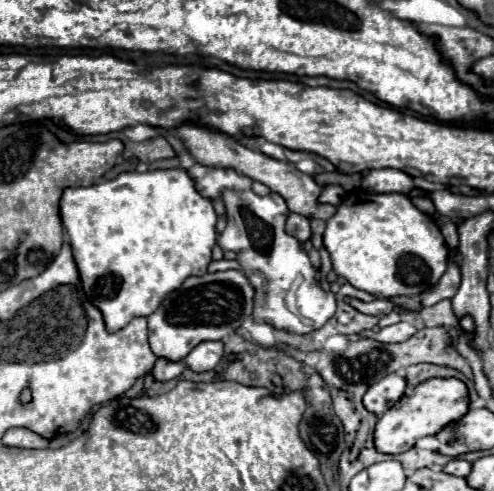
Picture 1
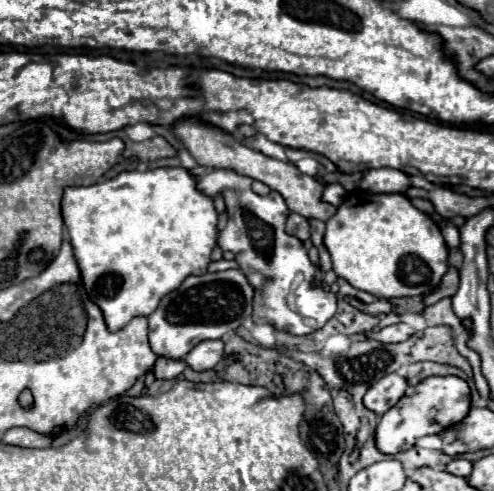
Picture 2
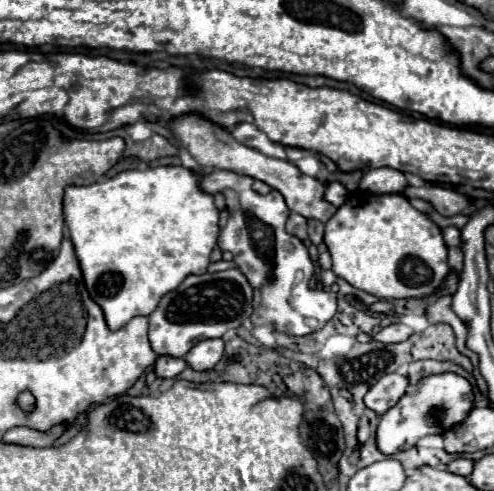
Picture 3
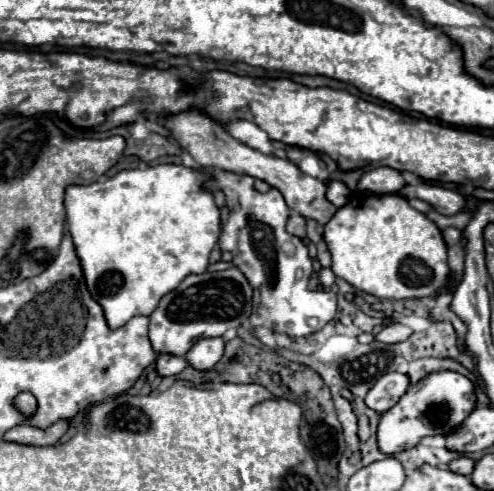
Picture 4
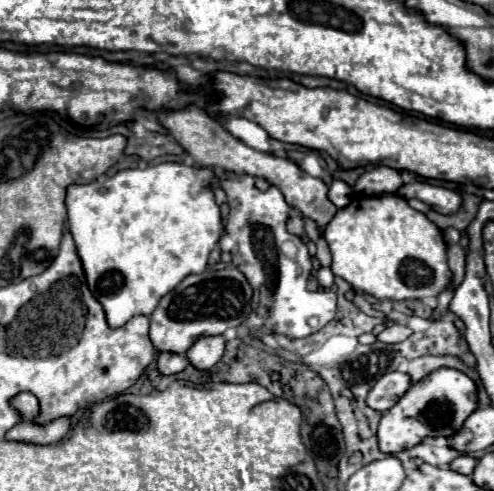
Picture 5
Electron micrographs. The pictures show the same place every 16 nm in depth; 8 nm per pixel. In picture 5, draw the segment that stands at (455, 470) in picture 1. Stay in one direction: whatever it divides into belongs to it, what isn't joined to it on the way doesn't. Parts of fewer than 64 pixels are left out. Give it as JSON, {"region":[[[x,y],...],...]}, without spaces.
{"region":[[[458,456],[456,460],[452,460],[452,464],[450,464],[450,468],[452,470],[456,470],[456,472],[464,472],[464,474],[472,474],[474,472],[474,468],[476,468],[476,464],[478,464],[478,460],[476,458],[472,458],[472,456]]]}

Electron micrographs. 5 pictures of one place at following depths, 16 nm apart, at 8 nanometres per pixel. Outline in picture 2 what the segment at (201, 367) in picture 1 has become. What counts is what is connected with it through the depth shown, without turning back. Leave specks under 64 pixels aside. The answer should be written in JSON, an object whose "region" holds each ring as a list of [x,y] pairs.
{"region":[[[202,340],[200,344],[196,344],[196,348],[192,348],[192,352],[188,352],[184,360],[192,370],[204,372],[204,370],[212,370],[220,362],[222,354],[224,354],[222,340]]]}

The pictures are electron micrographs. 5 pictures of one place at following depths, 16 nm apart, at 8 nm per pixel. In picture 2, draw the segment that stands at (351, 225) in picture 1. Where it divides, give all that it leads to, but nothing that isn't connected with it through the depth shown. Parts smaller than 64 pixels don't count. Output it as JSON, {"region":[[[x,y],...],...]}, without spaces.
{"region":[[[354,190],[346,196],[338,212],[326,222],[324,244],[332,256],[332,270],[336,276],[348,280],[354,288],[374,294],[376,298],[408,298],[430,294],[448,272],[448,248],[436,222],[424,212],[416,210],[402,194],[370,194]]]}

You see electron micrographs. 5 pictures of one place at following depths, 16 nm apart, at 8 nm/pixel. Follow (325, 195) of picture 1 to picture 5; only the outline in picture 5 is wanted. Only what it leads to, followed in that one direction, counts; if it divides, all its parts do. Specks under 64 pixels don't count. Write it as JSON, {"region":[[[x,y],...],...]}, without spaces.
{"region":[[[332,180],[328,196],[330,196],[330,200],[336,204],[336,208],[346,208],[346,206],[350,204],[350,196],[352,196],[352,194],[354,194],[354,190],[352,190],[346,182],[342,182],[342,180]]]}

